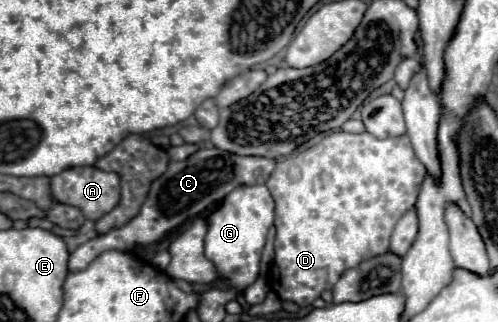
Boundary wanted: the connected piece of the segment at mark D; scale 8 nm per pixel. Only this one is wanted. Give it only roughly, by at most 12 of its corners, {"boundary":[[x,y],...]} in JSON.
{"boundary":[[409,136],[277,160],[271,288],[311,306],[389,250],[427,176]]}

